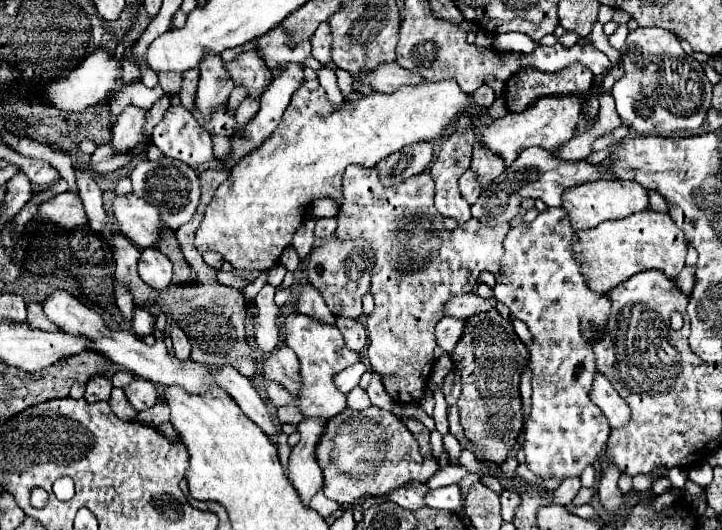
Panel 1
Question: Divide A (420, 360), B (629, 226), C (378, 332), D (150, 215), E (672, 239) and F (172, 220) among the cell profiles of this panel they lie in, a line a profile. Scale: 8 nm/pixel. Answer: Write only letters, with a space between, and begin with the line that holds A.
A C
B E
D
F

